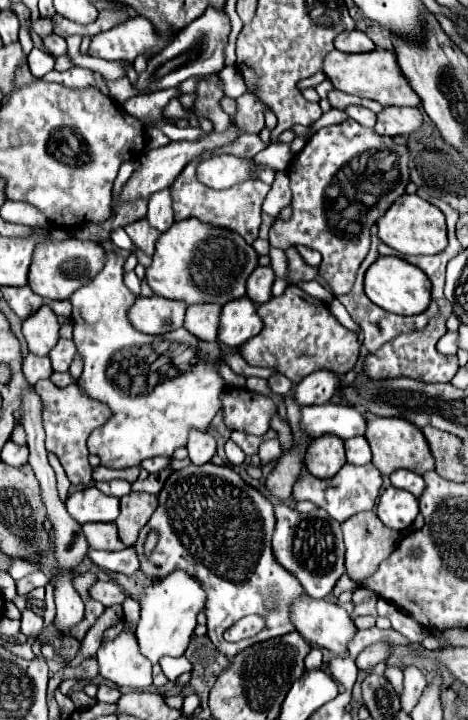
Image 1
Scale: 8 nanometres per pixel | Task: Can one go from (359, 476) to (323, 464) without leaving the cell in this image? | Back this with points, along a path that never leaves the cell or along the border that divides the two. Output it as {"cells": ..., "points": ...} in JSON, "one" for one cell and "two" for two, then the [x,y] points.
{"cells":"two","points":[[305,472],[312,473],[313,477],[318,477],[319,479],[332,479],[341,470],[341,467],[343,467],[343,465],[347,463]]}

